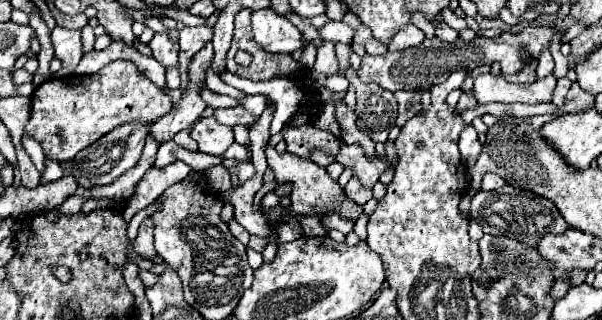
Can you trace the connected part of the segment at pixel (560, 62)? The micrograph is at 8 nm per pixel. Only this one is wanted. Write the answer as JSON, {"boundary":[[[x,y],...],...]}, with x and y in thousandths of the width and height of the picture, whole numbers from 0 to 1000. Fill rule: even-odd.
{"boundary":[[[922,91],[925,103],[922,103],[922,116],[919,116],[919,128],[915,128],[915,147],[912,147],[912,159],[915,159],[915,172],[919,172],[919,184],[922,184],[922,216],[919,216],[919,228],[922,228],[922,241],[929,247],[929,241],[939,241],[942,234],[942,222],[945,222],[945,191],[942,191],[942,178],[929,159],[929,147],[932,147],[932,128],[929,128],[929,91]]]}

